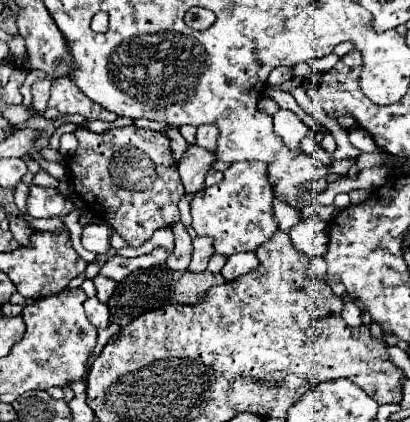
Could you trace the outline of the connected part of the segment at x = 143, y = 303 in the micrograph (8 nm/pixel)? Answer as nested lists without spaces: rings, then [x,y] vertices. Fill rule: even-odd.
[[[166,264],[152,266],[146,270],[134,270],[128,278],[120,280],[114,288],[114,294],[108,300],[108,308],[112,314],[112,322],[118,322],[122,328],[126,322],[132,322],[136,316],[168,306],[168,304],[188,304],[194,306],[196,302],[202,302],[206,292],[212,286],[222,284],[222,274],[212,274],[210,270],[204,272],[190,272],[190,270],[170,270]]]

